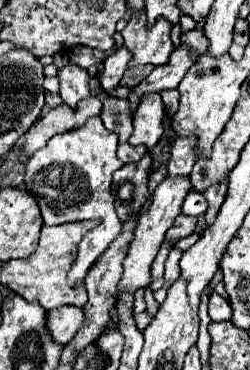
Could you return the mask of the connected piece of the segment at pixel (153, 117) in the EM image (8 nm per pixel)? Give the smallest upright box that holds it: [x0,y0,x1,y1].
[130,94,164,148]

